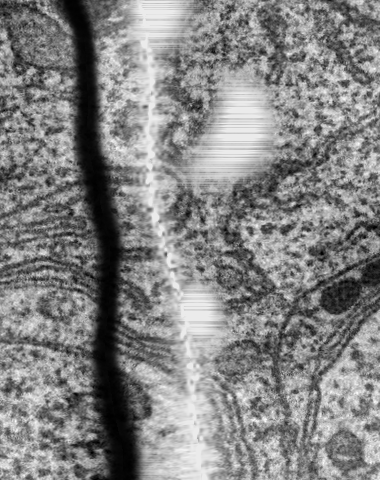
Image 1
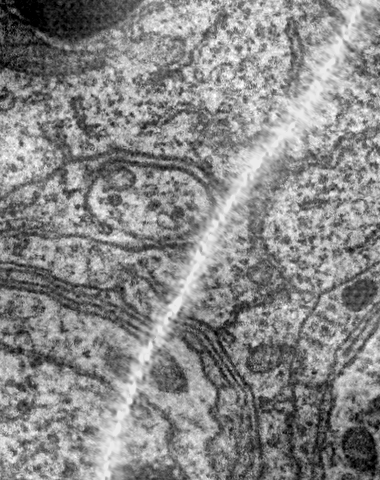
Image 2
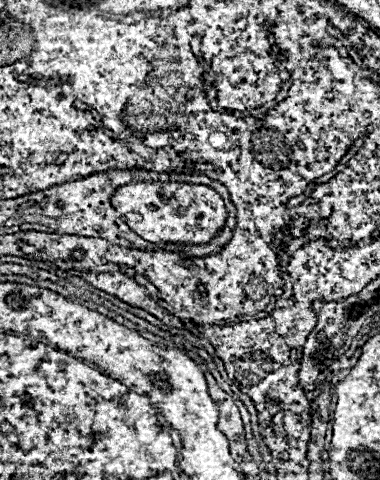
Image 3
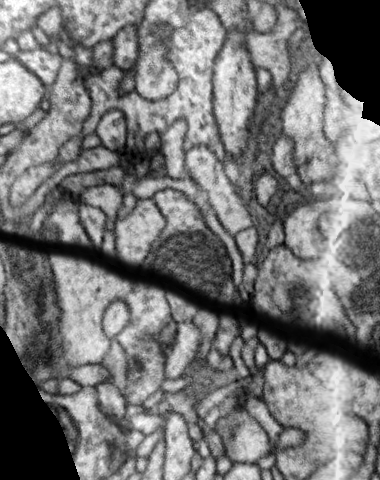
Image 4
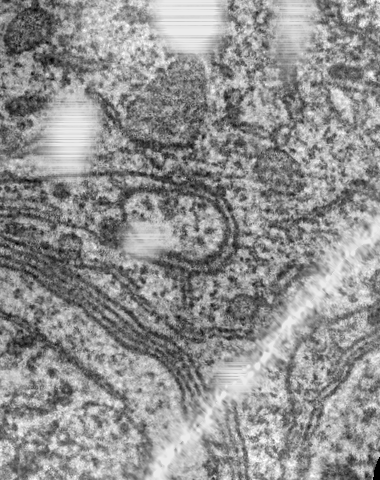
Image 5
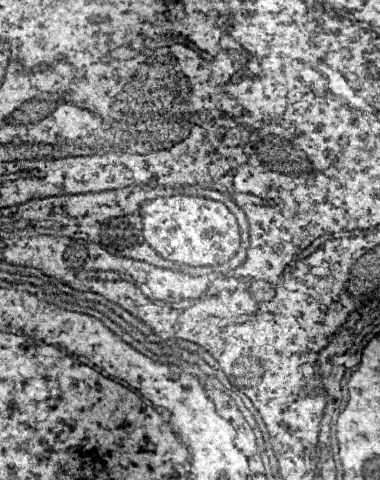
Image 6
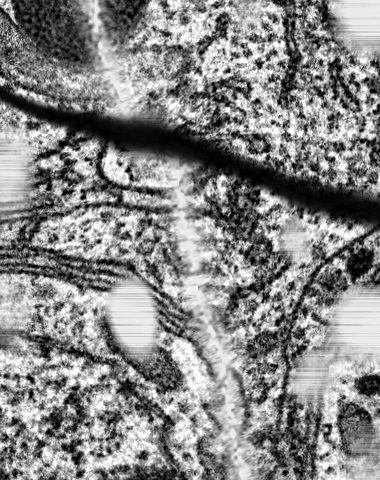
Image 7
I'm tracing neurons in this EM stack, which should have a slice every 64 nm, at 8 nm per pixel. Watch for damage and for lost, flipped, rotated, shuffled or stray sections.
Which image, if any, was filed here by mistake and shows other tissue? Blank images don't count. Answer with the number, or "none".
4

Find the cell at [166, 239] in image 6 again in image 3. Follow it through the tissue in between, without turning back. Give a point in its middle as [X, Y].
[165, 213]

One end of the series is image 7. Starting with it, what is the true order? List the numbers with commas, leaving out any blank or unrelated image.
7, 2, 1, 3, 5, 6

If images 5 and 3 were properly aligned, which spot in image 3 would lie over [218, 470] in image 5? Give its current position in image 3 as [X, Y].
[248, 472]

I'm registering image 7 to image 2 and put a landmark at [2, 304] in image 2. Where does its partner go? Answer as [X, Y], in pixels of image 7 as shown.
[13, 289]

